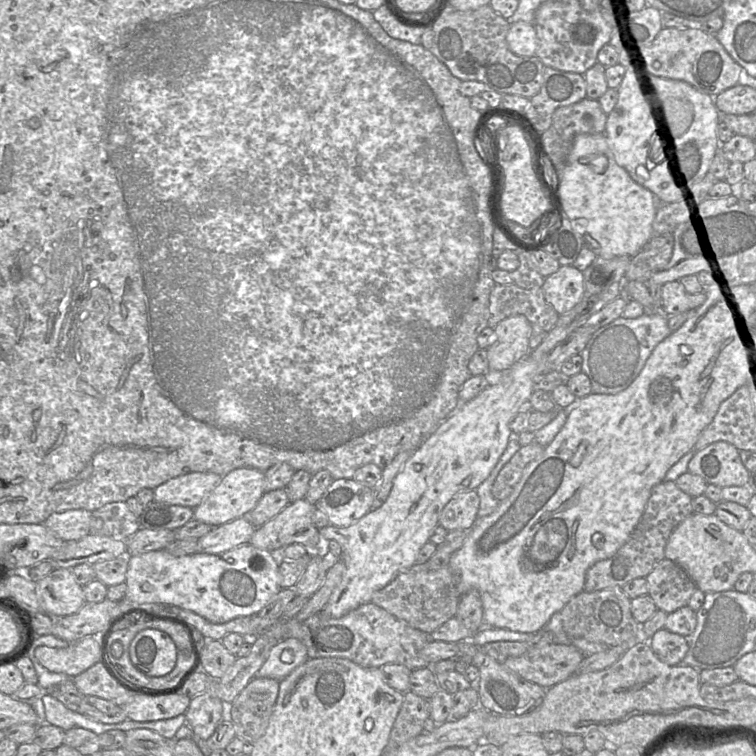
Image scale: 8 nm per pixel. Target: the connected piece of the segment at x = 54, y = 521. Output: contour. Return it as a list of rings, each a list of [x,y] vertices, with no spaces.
[[[85,509],[66,510],[51,514],[43,524],[63,541],[74,541],[89,534],[92,512]]]

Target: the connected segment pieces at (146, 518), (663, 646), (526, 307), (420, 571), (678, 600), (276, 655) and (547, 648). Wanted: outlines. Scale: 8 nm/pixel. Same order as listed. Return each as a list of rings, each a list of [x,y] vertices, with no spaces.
[[[154,500],[144,507],[139,517],[140,528],[150,530],[176,530],[193,519],[194,515],[194,509],[190,507]]]
[[[665,628],[653,634],[649,646],[657,658],[669,666],[678,665],[689,649],[686,638]]]
[[[514,283],[495,284],[489,299],[488,327],[513,315],[524,315],[531,324],[530,351],[535,350],[556,325],[559,315],[549,305],[542,287],[524,289]]]
[[[424,563],[414,564],[400,572],[384,588],[373,594],[371,603],[406,621],[412,627],[430,634],[456,615],[460,599],[457,577],[450,567],[431,571]]]
[[[664,558],[645,577],[648,595],[657,609],[672,613],[688,605],[697,588],[689,575],[679,565]]]
[[[288,638],[273,646],[256,676],[281,681],[307,659],[305,645],[296,638]]]
[[[550,643],[531,649],[521,656],[510,657],[504,665],[523,679],[549,689],[572,676],[584,658],[584,655],[572,644]]]

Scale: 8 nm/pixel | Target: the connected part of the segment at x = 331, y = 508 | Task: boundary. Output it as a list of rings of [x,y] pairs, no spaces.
[[[336,479],[327,488],[323,496],[315,504],[315,508],[328,517],[332,526],[348,527],[371,511],[373,489],[356,482],[354,479]]]

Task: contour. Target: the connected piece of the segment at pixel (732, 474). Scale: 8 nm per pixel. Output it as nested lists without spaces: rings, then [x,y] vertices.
[[[716,442],[696,452],[688,464],[687,471],[690,474],[702,477],[708,484],[721,489],[724,487],[741,487],[749,483],[750,472],[741,462],[739,450],[727,442]]]

